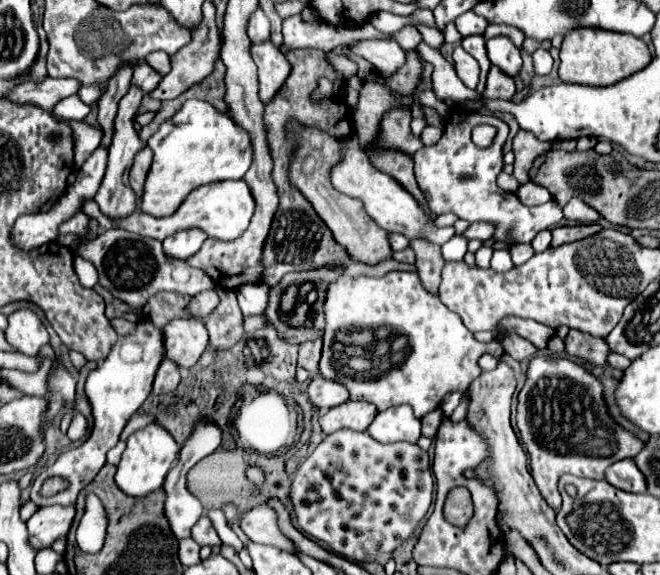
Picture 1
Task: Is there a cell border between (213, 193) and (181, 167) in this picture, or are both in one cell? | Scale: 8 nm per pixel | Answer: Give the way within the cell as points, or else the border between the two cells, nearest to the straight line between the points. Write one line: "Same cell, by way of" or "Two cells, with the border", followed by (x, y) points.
Two cells, with the border (138, 209), (151, 214), (151, 216), (170, 216), (179, 209), (179, 206), (181, 206), (185, 198), (193, 190), (213, 182), (244, 179)

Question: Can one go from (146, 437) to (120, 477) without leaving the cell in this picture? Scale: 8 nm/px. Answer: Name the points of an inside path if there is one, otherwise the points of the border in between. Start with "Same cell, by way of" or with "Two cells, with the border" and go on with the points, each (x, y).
Same cell, by way of (148, 457), (131, 476)

